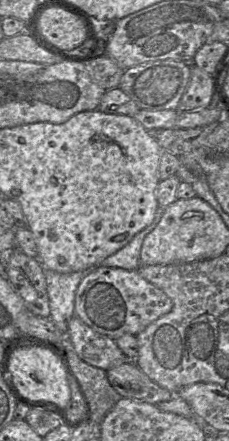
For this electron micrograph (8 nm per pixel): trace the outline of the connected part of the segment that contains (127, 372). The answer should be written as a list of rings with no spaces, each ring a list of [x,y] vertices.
[[[127,361],[106,371],[111,386],[123,398],[158,405],[175,394],[153,382],[133,361]]]

